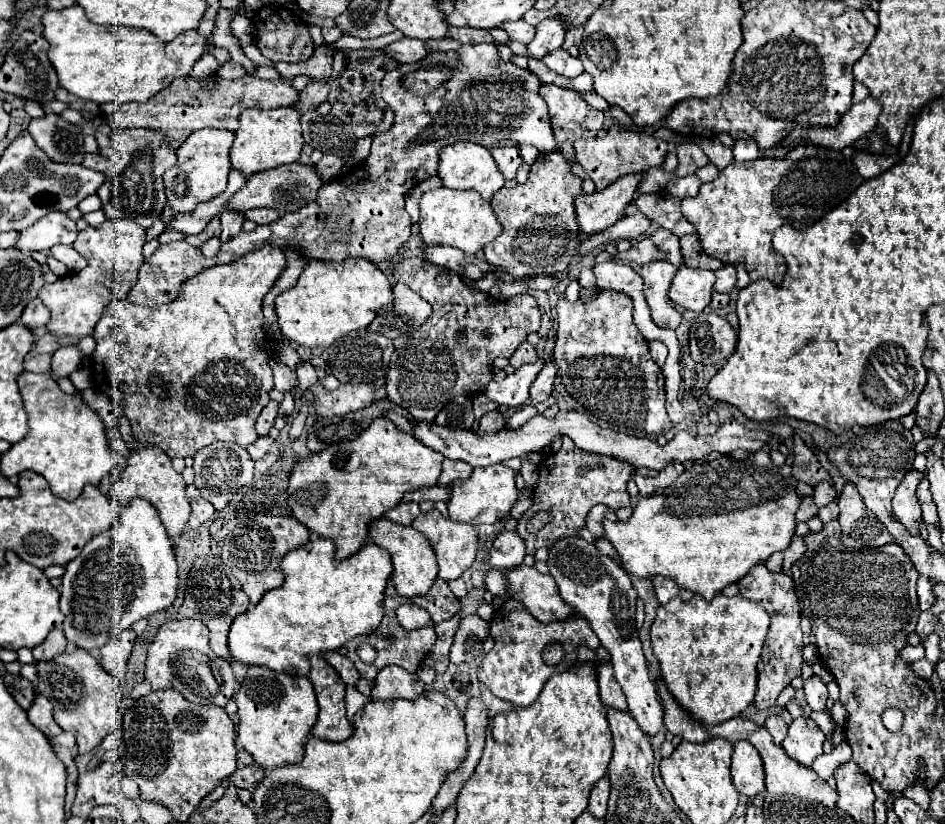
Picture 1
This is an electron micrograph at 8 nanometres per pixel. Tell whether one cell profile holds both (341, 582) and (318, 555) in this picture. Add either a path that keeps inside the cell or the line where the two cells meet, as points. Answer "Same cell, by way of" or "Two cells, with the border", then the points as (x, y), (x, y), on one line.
Same cell, by way of (329, 570)

